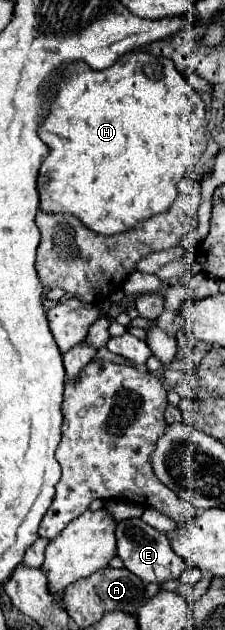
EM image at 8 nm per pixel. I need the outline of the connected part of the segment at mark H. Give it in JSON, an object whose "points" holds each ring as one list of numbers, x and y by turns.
{"points":[[142,49,122,55,112,67,102,69,102,71,94,71,86,63,74,63,74,65,64,65,64,69,60,73,62,73,62,77,56,77,56,81,52,83,56,93,54,93,54,99,50,103,48,115,38,125,38,135,40,135,42,141,46,141,48,149,50,149,48,155,42,161,42,167,40,167,40,173,38,173,38,183,36,183,38,193,40,193,40,209,46,211,46,213,72,213,88,229,92,229,100,235,116,235,120,231,128,231,138,221,144,221,146,217,152,217,156,213,166,211,172,205,174,197,178,197,176,185,198,163,198,159,202,157,202,153,206,149,206,129,204,129,206,109,204,109,204,101,188,85,188,81,184,79,184,73,178,71,176,65,170,59,152,55,152,53,142,51]]}

